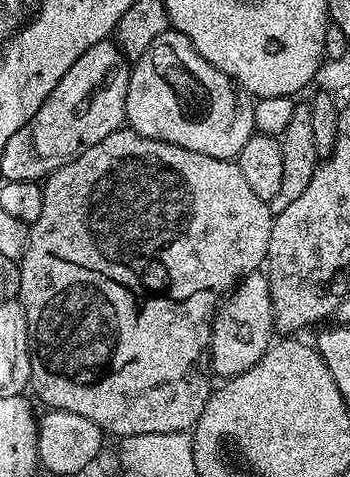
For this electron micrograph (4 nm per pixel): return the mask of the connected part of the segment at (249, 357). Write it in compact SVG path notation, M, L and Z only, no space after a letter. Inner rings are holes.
M256 270L243 277L229 295L220 303L211 321L211 370L216 377L240 376L267 353L273 343L275 319L273 298L269 294L269 282L262 271Z

